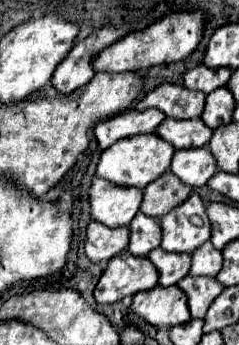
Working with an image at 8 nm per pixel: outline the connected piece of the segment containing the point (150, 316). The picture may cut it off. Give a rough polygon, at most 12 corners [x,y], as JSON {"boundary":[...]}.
{"boundary":[[153,287],[131,309],[155,327],[191,319],[179,287]]}

